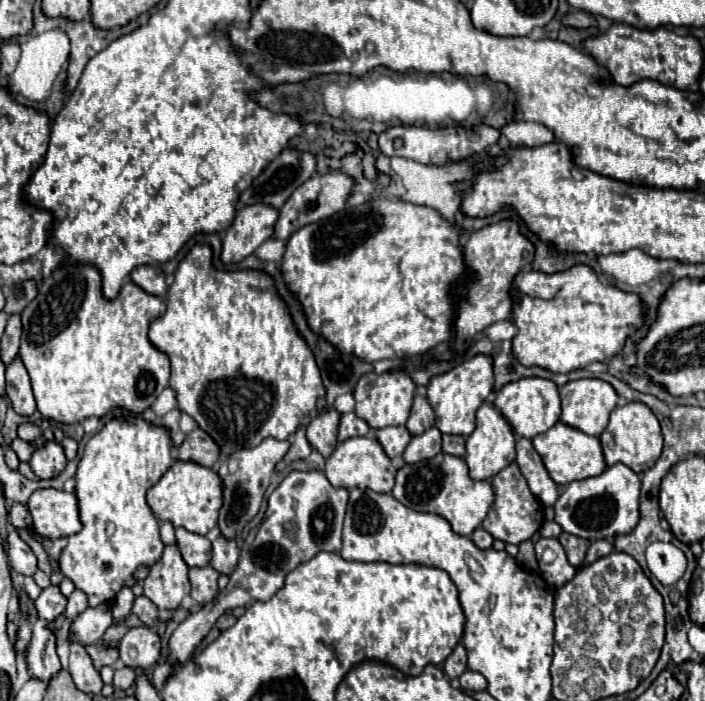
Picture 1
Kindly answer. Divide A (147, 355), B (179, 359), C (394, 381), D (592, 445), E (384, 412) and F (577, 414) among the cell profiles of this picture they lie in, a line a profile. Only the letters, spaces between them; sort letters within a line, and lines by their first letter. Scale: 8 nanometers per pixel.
A
B
C E
D
F

